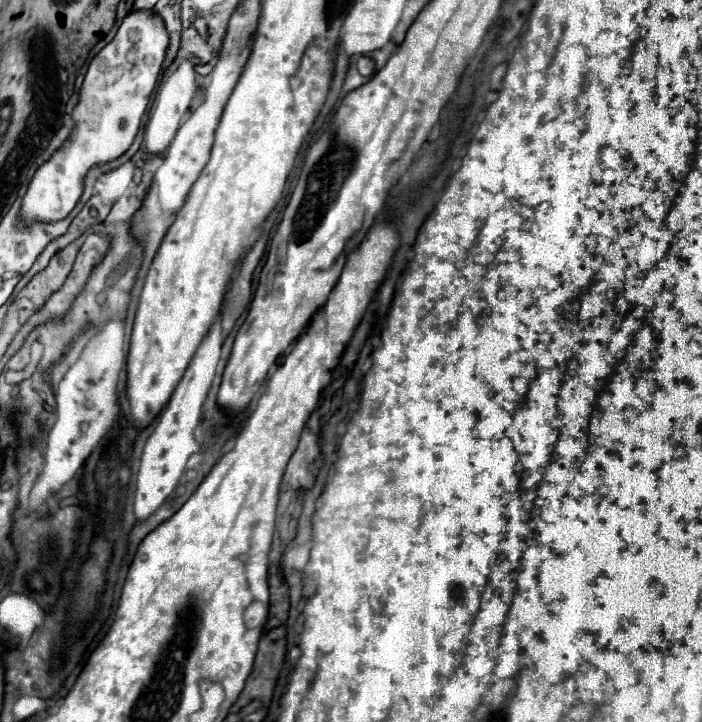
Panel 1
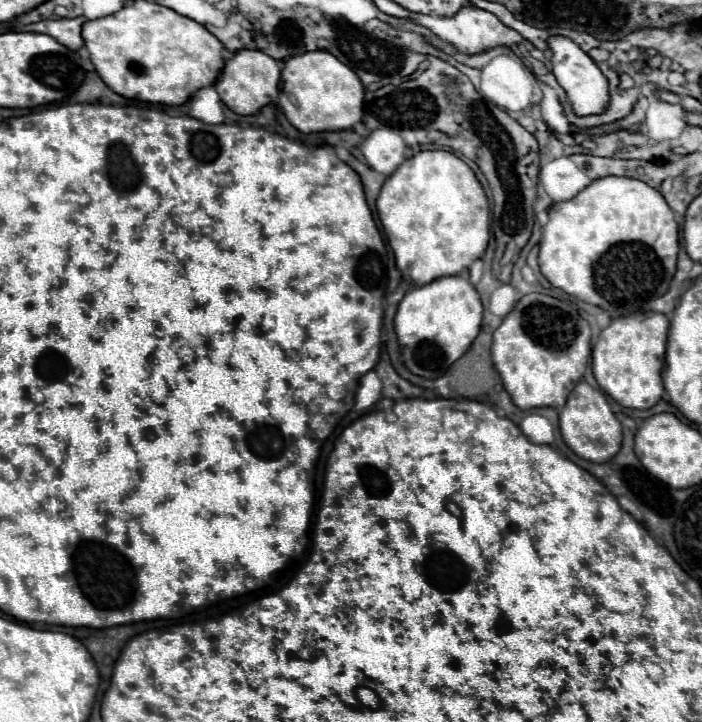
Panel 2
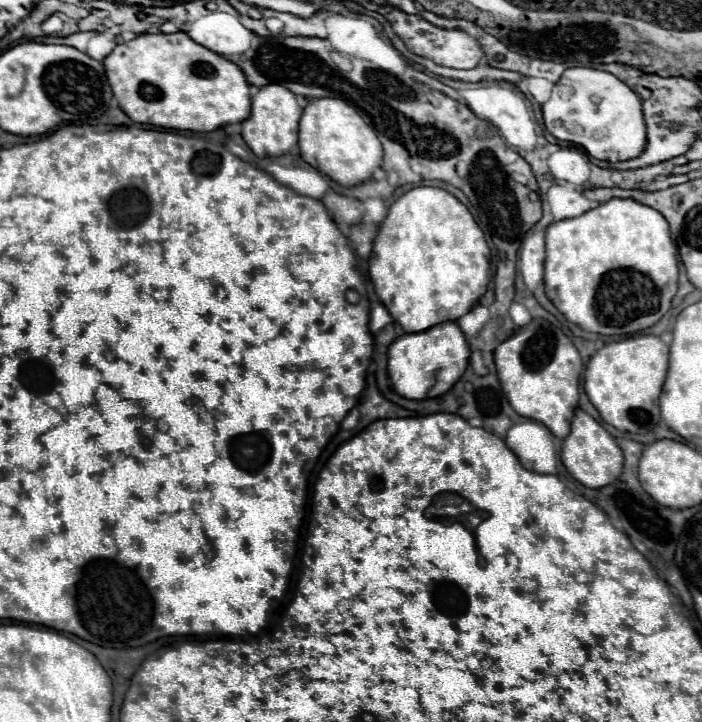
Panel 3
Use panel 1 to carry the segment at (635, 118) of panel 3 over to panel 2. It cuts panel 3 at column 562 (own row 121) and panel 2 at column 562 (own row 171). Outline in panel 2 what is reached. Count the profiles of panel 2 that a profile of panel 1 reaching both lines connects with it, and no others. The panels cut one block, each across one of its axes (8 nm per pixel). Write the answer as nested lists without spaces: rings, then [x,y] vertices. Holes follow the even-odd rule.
[[[552,36],[548,40],[548,58],[554,64],[552,72],[558,84],[564,88],[566,98],[576,116],[592,116],[592,114],[606,112],[606,104],[610,104],[608,80],[602,74],[602,70],[596,66],[596,62],[580,46],[576,46],[572,40],[564,36]]]

